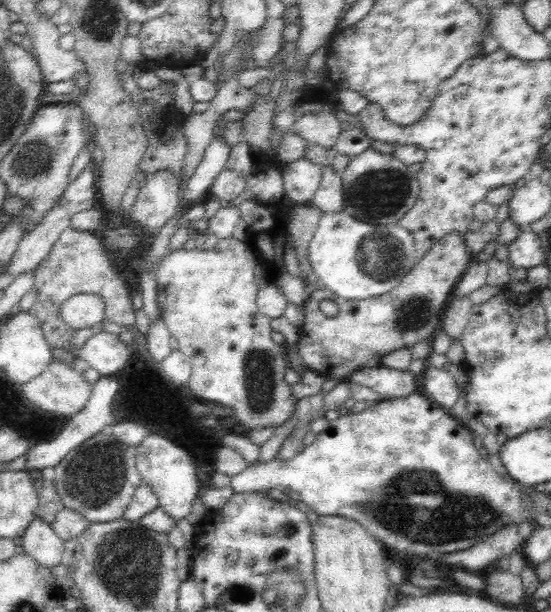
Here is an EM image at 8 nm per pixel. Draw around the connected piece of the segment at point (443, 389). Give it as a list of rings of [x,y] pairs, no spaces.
[[[428,365],[424,373],[424,395],[446,410],[455,406],[457,400],[459,400],[460,390],[457,388],[449,371]]]

